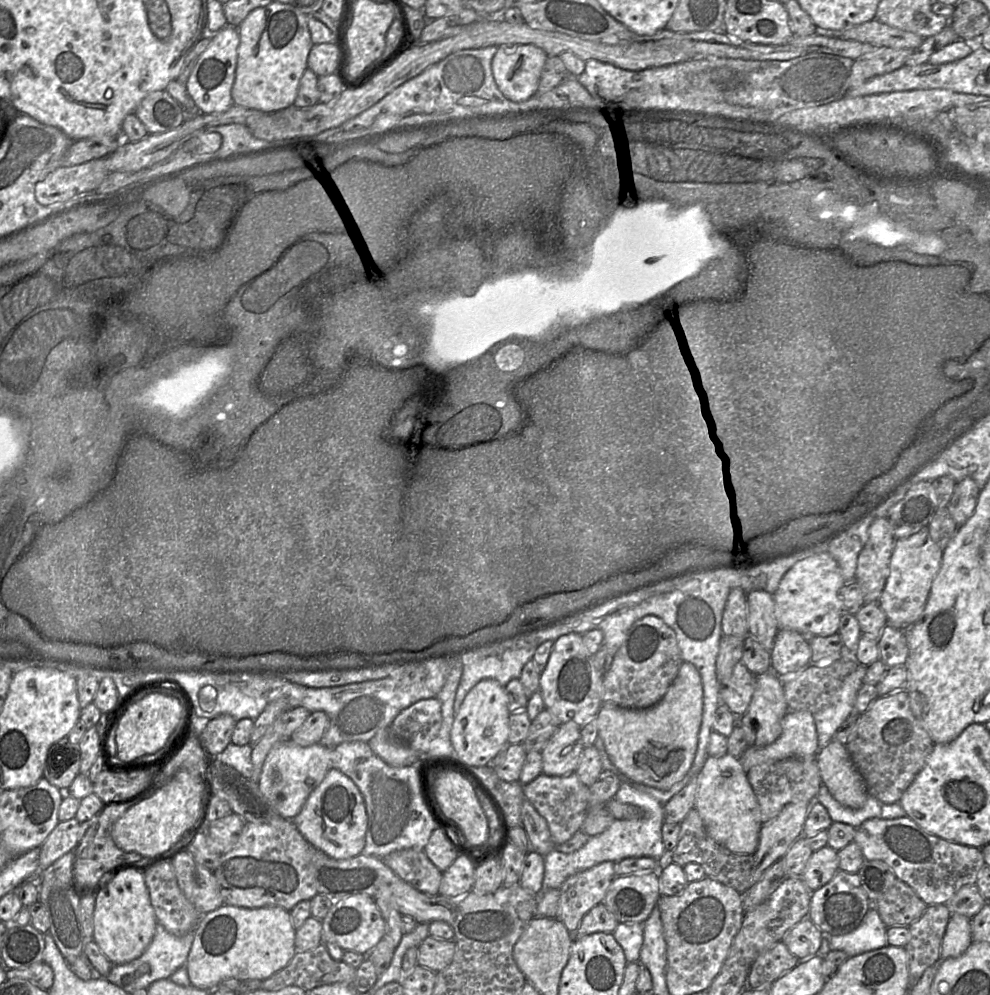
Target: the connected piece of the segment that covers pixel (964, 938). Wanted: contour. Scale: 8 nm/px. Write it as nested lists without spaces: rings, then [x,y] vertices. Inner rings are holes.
[[[951,914],[941,943],[941,958],[962,955],[972,942],[971,919],[961,914]]]

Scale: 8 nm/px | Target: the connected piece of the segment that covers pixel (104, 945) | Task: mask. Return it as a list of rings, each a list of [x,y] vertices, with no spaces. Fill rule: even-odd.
[[[124,870],[96,895],[94,941],[114,965],[127,964],[139,958],[151,944],[156,926],[157,918],[143,873]]]

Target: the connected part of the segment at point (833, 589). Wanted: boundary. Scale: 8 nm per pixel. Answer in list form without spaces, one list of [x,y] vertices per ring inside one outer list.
[[[828,553],[798,561],[786,572],[772,595],[779,627],[821,637],[837,634],[843,614],[841,590],[845,584],[839,564]]]

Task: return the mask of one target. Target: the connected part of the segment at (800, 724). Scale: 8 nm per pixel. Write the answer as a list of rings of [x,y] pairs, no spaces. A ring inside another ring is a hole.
[[[789,711],[782,719],[781,726],[782,733],[776,741],[763,747],[748,746],[739,757],[746,772],[757,765],[793,756],[816,756],[819,751],[818,737],[814,715],[811,712]]]

